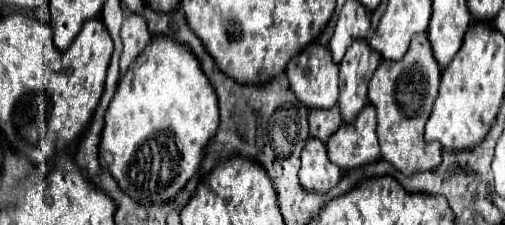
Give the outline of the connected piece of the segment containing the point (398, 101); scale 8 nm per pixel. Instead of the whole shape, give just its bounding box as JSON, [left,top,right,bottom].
[368,32,442,174]

